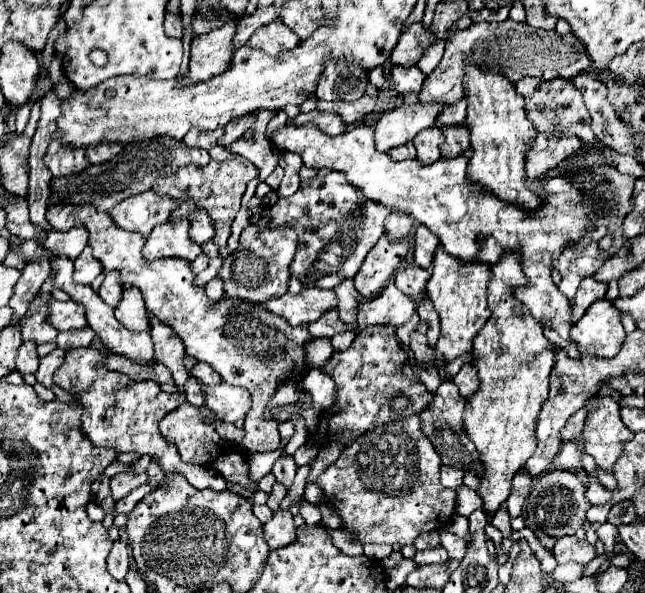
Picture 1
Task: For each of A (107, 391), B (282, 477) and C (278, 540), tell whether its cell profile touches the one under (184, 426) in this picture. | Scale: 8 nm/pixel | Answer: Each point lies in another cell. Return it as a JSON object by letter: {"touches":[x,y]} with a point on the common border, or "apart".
{"A":{"touches":[173,445]},"B":"apart","C":"apart"}

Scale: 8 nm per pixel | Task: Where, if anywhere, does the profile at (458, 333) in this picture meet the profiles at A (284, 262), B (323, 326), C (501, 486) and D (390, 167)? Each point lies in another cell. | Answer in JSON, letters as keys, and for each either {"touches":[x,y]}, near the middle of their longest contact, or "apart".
{"A":"apart","B":"apart","C":{"touches":[487,308]},"D":{"touches":[462,259]}}

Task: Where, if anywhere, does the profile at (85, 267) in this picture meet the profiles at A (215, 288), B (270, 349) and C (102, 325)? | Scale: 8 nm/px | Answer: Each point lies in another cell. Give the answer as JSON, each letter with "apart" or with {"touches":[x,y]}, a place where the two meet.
{"A":"apart","B":{"touches":[96,258]},"C":{"touches":[73,277]}}

